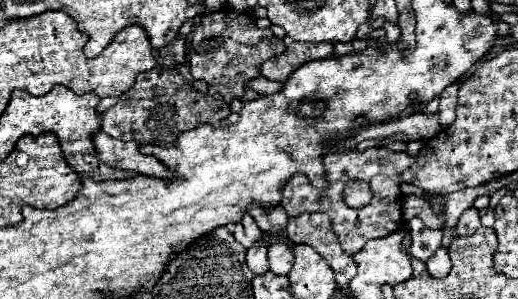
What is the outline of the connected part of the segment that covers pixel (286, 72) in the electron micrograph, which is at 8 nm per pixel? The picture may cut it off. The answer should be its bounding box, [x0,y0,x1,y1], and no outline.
[261,43,333,83]

